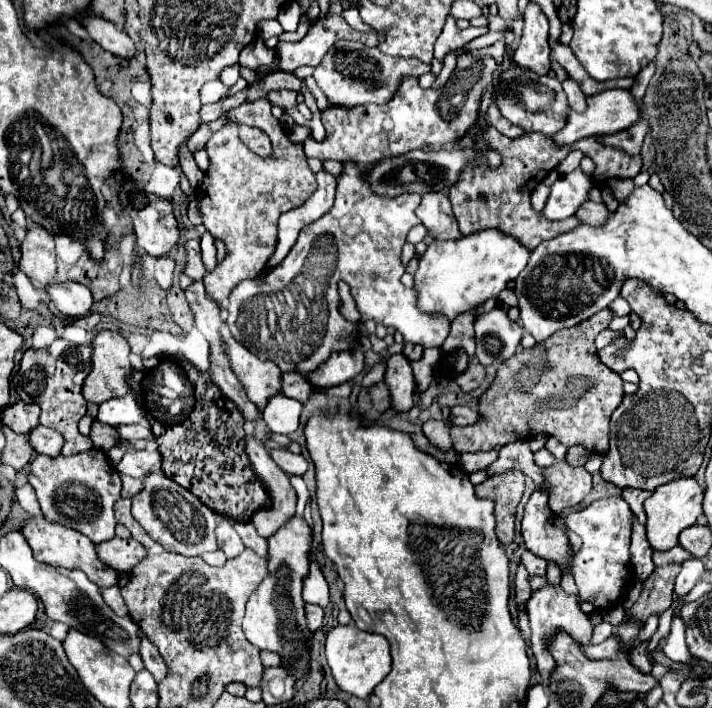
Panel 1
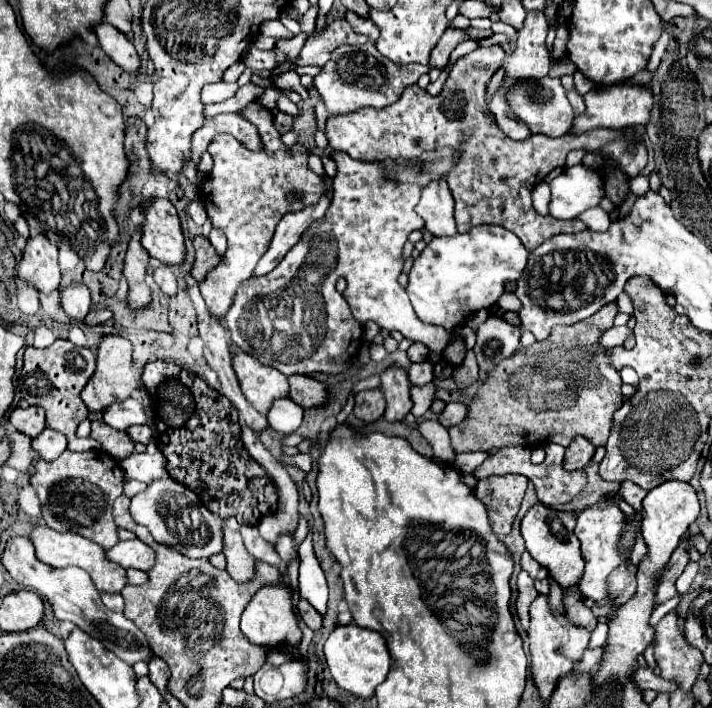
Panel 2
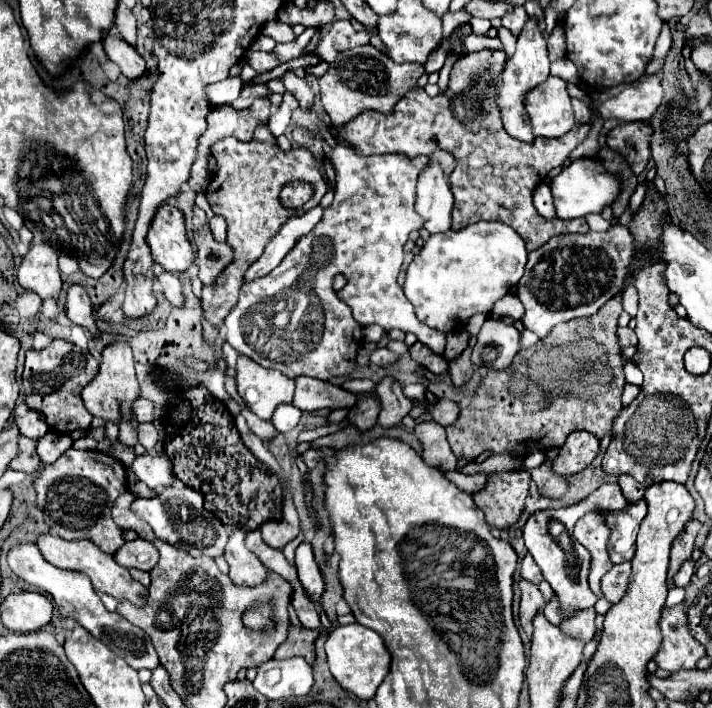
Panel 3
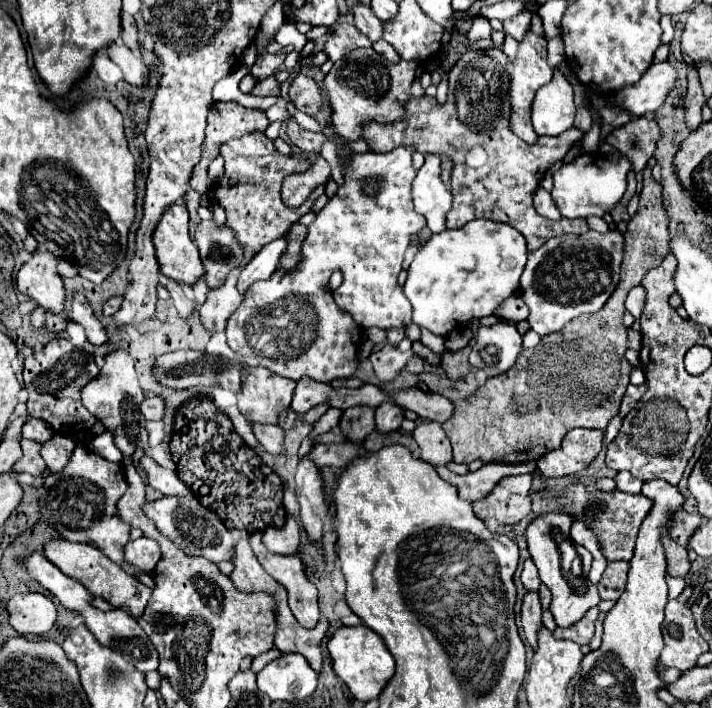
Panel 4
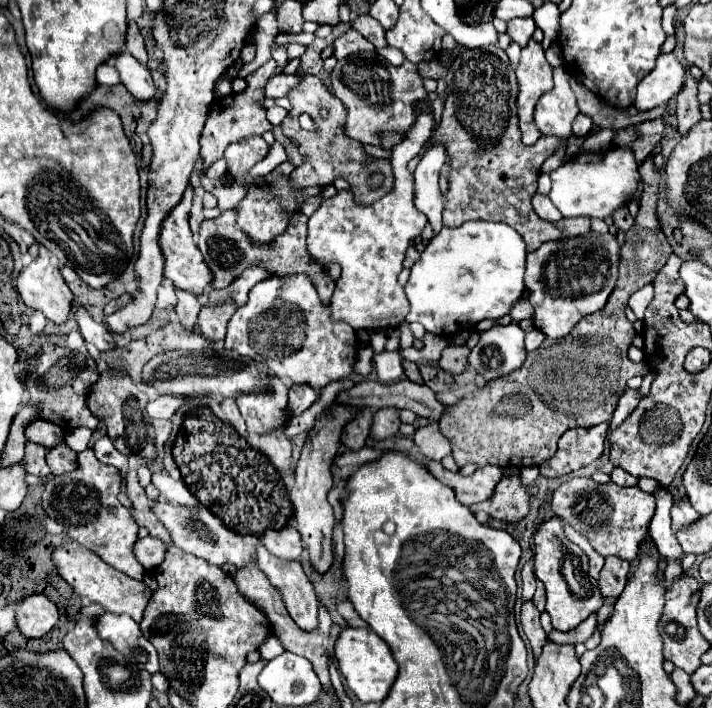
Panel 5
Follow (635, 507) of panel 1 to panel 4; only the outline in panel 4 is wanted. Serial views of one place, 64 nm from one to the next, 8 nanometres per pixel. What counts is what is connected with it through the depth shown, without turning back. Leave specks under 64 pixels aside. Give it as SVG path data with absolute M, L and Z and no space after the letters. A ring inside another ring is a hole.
M618 472L618 476L616 476L614 480L616 480L620 492L626 492L626 494L640 494L642 480L630 476L630 472Z

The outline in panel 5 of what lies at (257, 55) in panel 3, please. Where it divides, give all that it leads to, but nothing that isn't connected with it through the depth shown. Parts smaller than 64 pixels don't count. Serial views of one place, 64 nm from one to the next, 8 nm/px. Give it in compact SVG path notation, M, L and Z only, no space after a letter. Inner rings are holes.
M270 58L264 66L260 66L256 72L246 76L246 82L248 82L246 92L219 98L213 102L207 116L206 126L202 130L202 138L200 138L202 158L204 158L202 170L206 170L212 162L222 158L224 150L230 142L240 142L248 136L258 136L258 134L264 134L266 130L272 128L272 124L268 122L266 117L266 109L261 105L264 104L264 84L274 74L274 70L276 70L276 60Z

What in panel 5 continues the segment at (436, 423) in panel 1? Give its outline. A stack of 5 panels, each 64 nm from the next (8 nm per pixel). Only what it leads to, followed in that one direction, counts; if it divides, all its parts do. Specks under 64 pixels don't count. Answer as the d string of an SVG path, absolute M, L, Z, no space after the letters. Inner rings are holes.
M432 422L432 424L426 424L426 426L420 426L414 434L414 442L416 446L420 448L422 456L426 460L442 460L444 456L450 456L452 454L452 448L450 448L450 442L448 438L440 432L438 424Z

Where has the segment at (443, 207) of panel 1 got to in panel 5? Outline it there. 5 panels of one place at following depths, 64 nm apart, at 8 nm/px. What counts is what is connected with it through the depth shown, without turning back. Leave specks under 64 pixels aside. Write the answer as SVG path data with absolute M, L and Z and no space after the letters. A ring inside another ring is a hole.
M434 146L422 156L414 172L414 204L420 212L426 214L434 234L442 230L442 212L446 206L446 196L438 186L438 176L444 160L446 160L444 148Z

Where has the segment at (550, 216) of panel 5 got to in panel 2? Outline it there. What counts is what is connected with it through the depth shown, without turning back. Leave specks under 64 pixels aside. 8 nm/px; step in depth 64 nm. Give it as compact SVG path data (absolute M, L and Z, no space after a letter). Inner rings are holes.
M540 182L534 192L532 192L532 202L538 214L546 216L548 214L548 202L550 202L550 186L546 182Z

